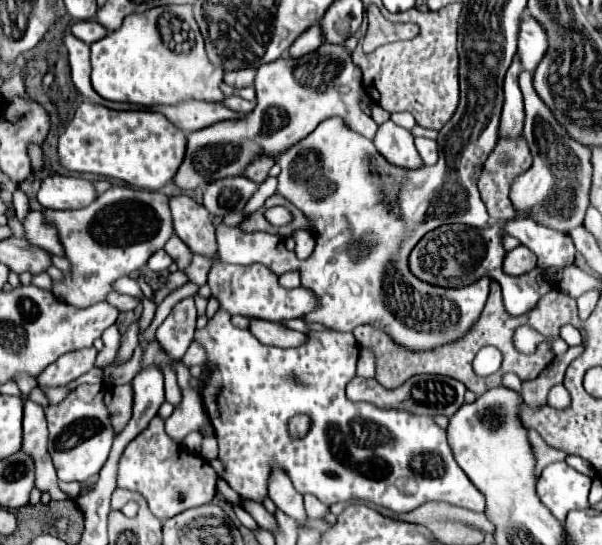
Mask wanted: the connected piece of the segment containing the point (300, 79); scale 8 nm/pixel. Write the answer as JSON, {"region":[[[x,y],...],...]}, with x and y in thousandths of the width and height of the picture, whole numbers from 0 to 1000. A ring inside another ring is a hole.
{"region":[[[538,77],[525,95],[508,99],[502,106],[468,103],[458,114],[435,117],[425,128],[425,183],[429,183],[429,191],[419,202],[419,209],[409,209],[395,224],[392,220],[372,220],[372,224],[359,224],[346,235],[316,242],[312,264],[309,264],[309,286],[306,286],[306,297],[289,323],[289,338],[302,349],[326,349],[326,345],[339,345],[339,341],[346,341],[346,338],[352,338],[365,327],[392,323],[392,319],[399,319],[399,312],[405,312],[405,305],[419,294],[419,286],[429,283],[425,279],[429,272],[439,275],[449,286],[458,286],[465,275],[475,275],[485,264],[492,264],[495,257],[508,253],[518,242],[518,231],[528,231],[535,220],[551,217],[551,213],[571,217],[575,228],[585,239],[591,239],[595,246],[618,257],[625,250],[628,228],[611,209],[605,209],[605,202],[598,198],[601,172],[605,172],[601,132],[585,114],[581,95],[568,81]]]}

